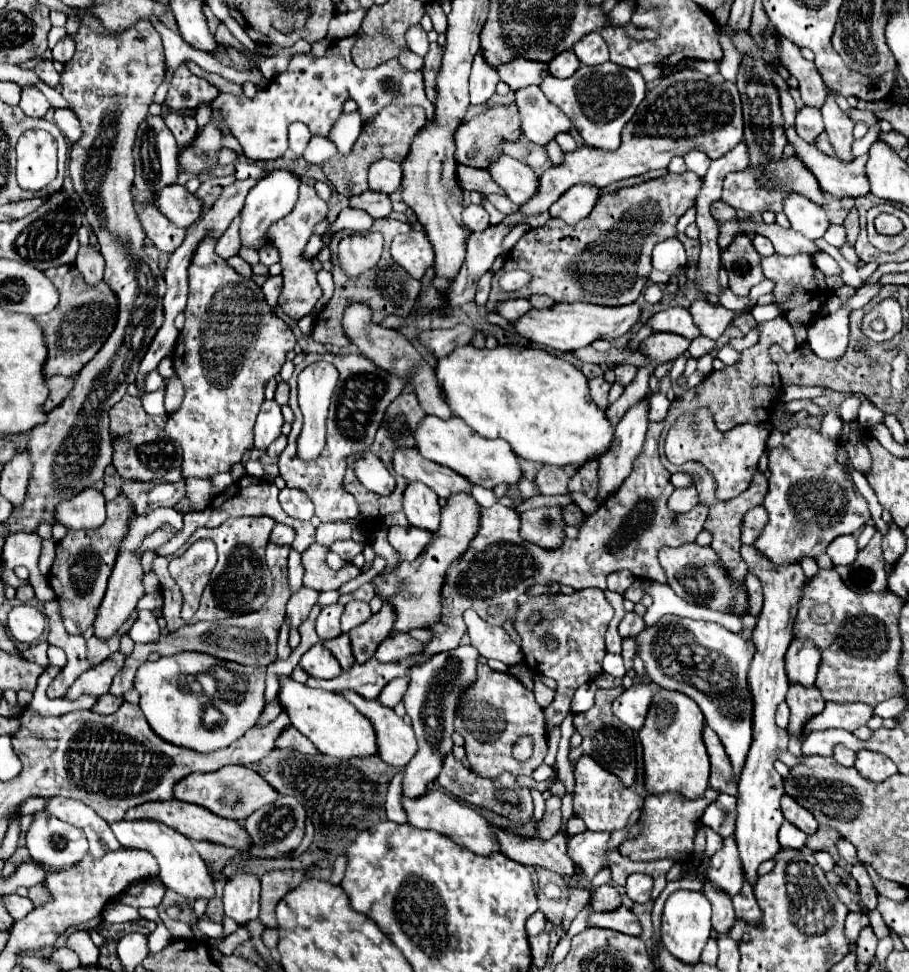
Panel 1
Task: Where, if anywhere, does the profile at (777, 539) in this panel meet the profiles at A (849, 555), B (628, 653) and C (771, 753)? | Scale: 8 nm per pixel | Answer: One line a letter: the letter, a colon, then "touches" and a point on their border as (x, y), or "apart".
A: touches (838, 536)
B: apart
C: touches (770, 559)

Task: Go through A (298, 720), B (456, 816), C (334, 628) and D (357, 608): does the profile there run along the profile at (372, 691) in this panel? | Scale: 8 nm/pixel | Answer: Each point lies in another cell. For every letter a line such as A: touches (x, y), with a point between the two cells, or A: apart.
A: touches (322, 688)
B: apart
C: apart
D: apart

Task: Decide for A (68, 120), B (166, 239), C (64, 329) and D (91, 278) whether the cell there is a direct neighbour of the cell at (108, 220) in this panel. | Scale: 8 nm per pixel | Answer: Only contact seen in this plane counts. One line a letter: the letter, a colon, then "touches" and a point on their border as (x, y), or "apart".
A: touches (80, 125)
B: touches (139, 220)
C: touches (109, 334)
D: touches (104, 262)

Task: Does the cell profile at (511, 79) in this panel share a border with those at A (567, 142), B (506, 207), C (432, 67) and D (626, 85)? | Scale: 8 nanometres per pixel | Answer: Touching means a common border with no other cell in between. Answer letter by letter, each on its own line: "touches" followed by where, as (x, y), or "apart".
A: apart
B: apart
C: apart
D: touches (540, 75)

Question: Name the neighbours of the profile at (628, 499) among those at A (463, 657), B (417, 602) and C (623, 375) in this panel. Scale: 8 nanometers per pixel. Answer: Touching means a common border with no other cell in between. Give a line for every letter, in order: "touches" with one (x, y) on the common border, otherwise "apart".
A: touches (436, 653)
B: touches (450, 564)
C: apart

